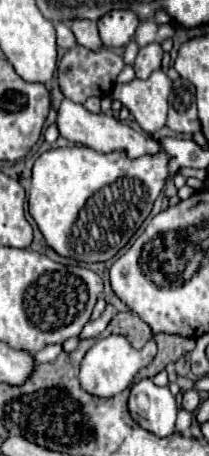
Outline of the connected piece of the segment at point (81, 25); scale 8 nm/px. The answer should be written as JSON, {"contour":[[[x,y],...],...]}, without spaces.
{"contour":[[[74,18],[70,24],[70,30],[74,32],[78,44],[90,48],[90,50],[100,50],[102,48],[102,42],[100,42],[100,36],[98,36],[98,28],[92,20],[78,20]]]}

